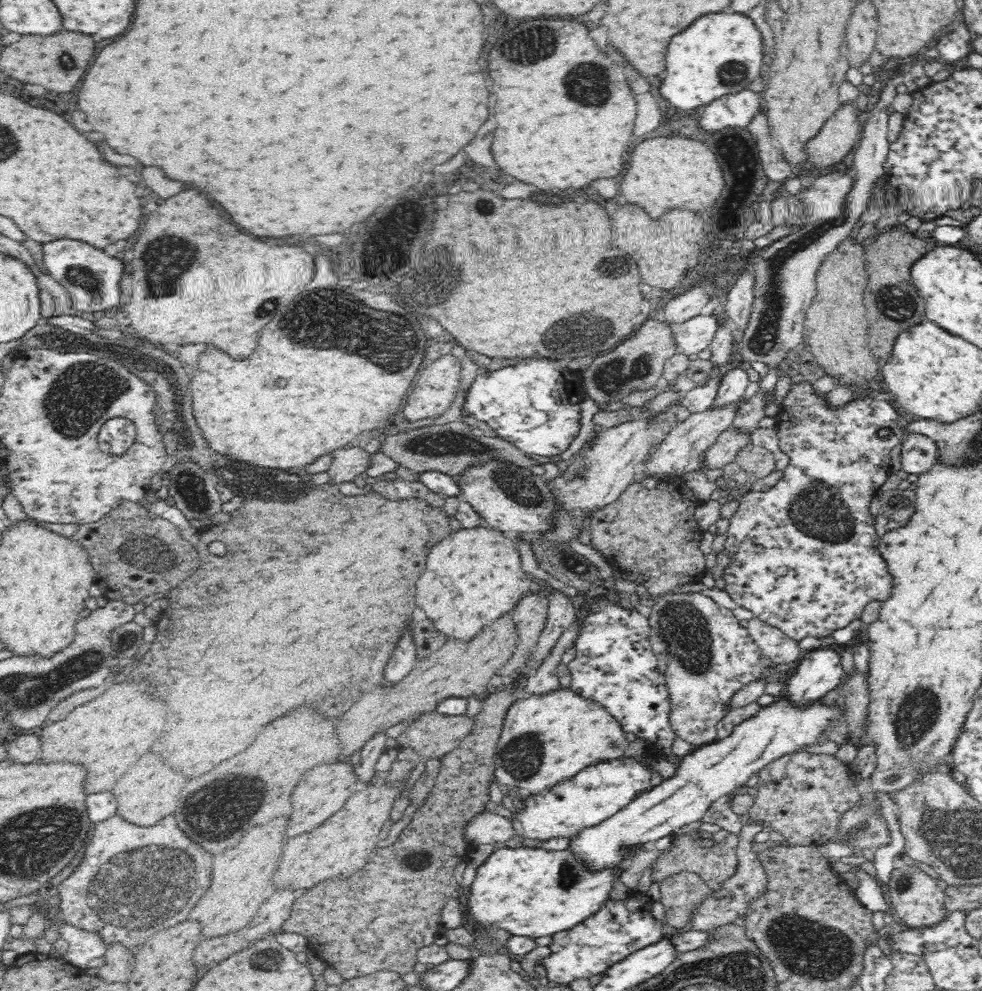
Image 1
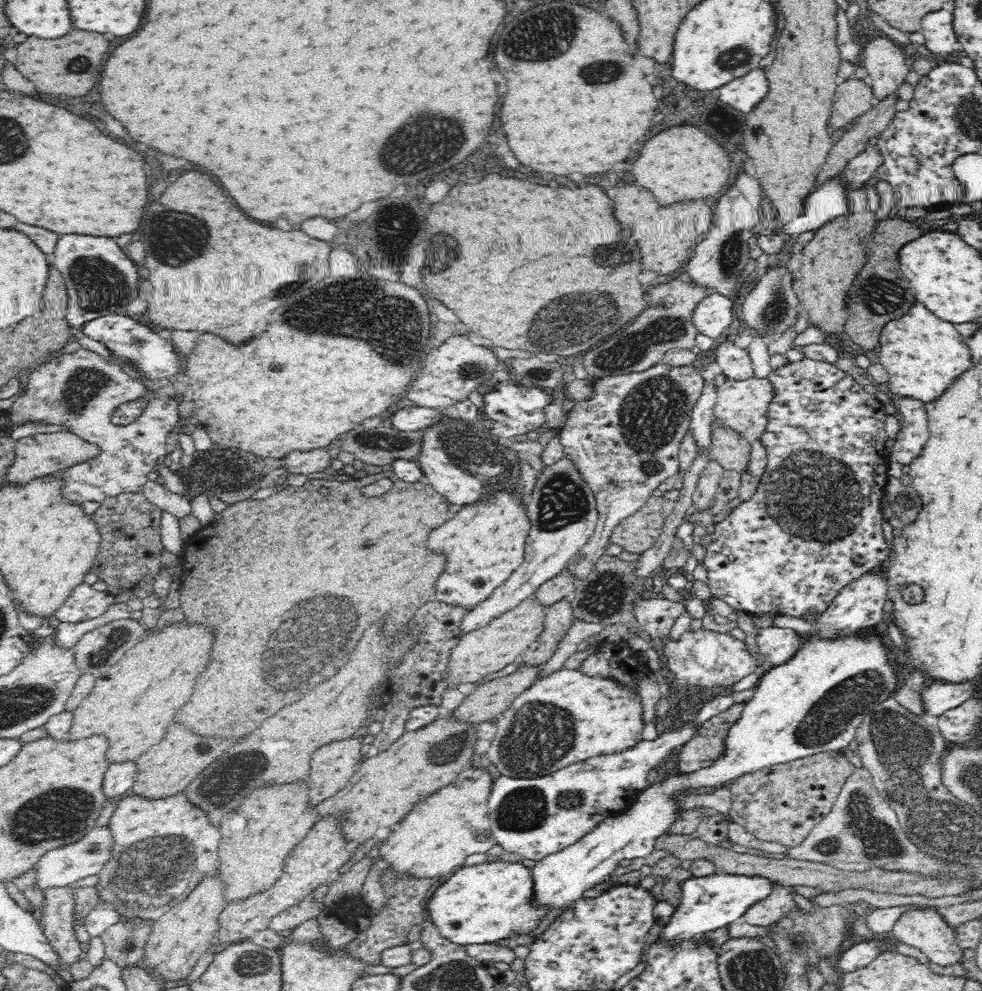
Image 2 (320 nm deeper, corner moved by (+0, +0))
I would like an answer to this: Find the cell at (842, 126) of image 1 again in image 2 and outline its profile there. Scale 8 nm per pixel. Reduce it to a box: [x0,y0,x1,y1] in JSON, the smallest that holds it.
[827,78,876,131]

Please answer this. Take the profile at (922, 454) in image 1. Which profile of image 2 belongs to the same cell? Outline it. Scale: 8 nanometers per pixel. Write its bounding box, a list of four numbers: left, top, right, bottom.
[889,398,930,465]

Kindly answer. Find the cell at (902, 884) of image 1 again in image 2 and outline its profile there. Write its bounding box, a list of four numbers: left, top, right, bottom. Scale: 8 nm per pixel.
[891,904,963,966]

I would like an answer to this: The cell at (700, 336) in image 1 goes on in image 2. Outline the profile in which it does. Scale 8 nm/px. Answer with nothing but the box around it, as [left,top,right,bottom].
[692,294,733,338]

